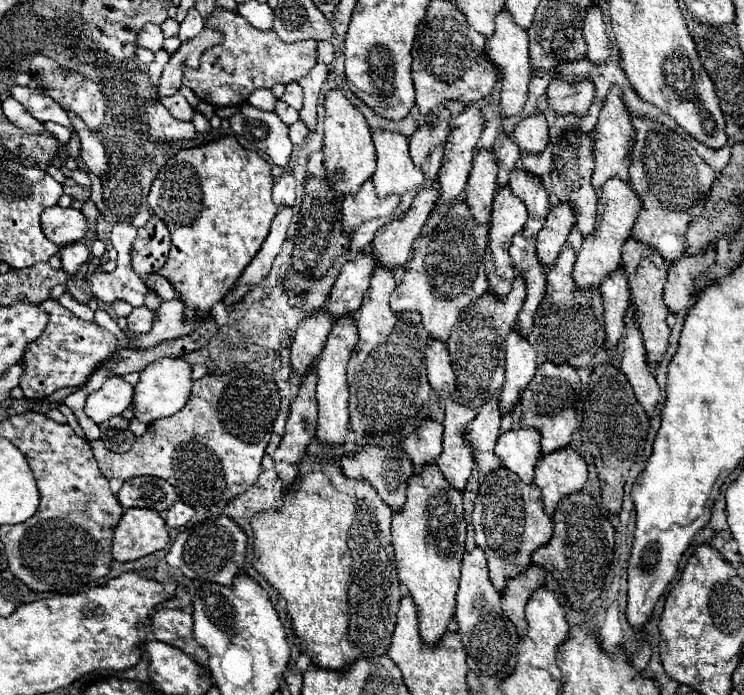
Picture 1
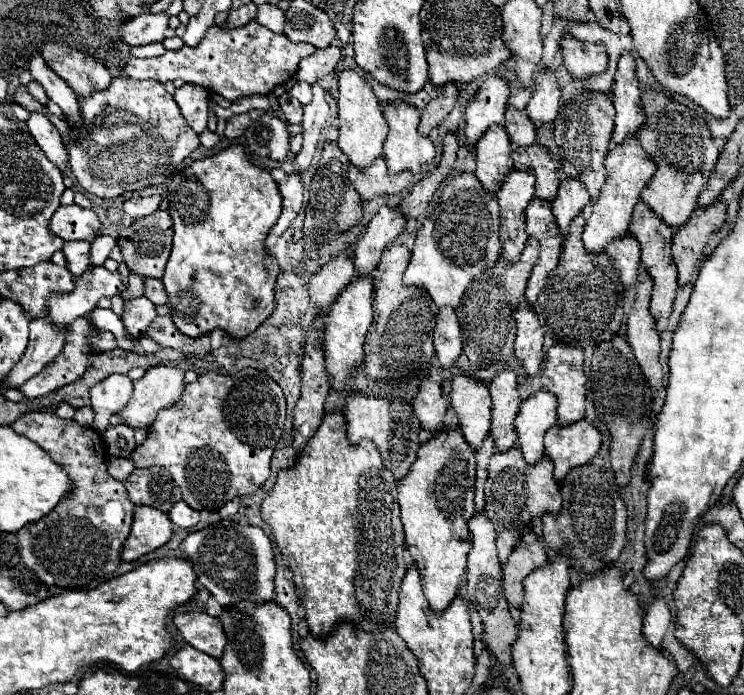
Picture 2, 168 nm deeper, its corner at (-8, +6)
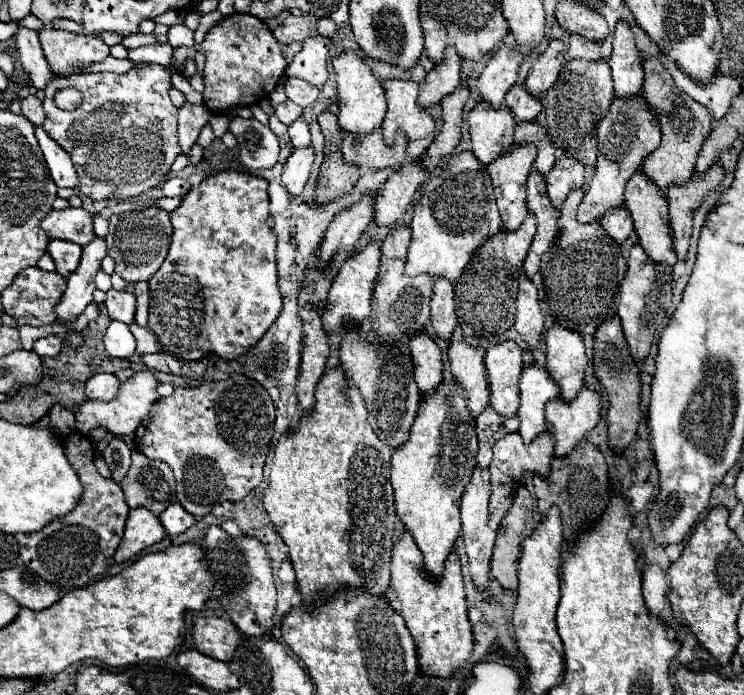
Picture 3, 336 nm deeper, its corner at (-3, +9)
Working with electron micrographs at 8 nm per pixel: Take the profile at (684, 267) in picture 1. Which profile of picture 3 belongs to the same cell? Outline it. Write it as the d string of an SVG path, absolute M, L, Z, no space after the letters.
M715 165L707 173L707 177L695 173L691 183L687 183L687 187L673 187L671 191L667 191L673 245L679 261L683 261L689 251L695 211L703 205L705 197L721 185L721 181L723 181L723 169Z

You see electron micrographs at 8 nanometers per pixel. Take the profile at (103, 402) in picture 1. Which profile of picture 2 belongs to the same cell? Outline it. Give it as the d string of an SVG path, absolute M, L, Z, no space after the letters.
M112 374L98 382L90 390L94 422L92 428L96 432L104 432L108 428L108 420L112 414L122 410L132 396L132 380L126 374Z

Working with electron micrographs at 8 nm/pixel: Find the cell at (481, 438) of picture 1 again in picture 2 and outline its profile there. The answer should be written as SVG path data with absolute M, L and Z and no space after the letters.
M512 368L498 372L490 382L492 394L492 428L490 436L496 442L496 450L504 452L516 446L516 428L514 418L520 408L520 390L518 390L518 374Z

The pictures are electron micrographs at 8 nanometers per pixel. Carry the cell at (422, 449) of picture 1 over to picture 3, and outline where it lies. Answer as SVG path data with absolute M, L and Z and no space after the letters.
M427 333L415 335L415 339L409 341L409 347L411 347L413 365L415 365L415 383L421 395L425 397L427 393L431 393L443 383L441 351Z

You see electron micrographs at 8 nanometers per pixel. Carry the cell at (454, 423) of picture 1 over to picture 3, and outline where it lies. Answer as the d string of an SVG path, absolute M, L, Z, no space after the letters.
M449 345L447 353L451 373L455 381L467 391L469 397L469 413L473 419L489 405L489 391L487 391L487 373L483 363L481 349L469 349L467 345Z

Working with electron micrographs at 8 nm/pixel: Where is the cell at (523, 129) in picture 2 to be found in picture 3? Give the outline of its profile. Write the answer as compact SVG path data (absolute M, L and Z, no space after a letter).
M519 85L511 87L511 91L505 95L503 101L505 107L511 109L511 113L515 115L517 123L531 123L537 119L537 115L541 113L541 101L539 99L531 99L531 95L527 95L527 91Z

